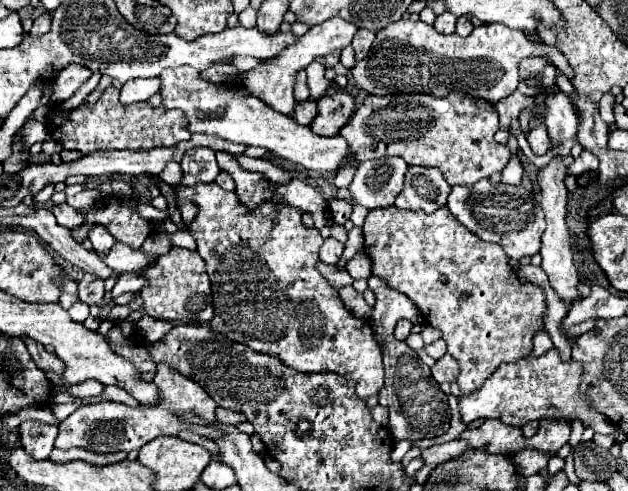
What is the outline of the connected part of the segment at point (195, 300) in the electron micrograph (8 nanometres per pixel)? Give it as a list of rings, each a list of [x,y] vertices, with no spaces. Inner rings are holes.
[[[172,248],[168,256],[158,258],[152,266],[144,270],[150,286],[144,288],[144,312],[156,320],[170,322],[200,322],[206,324],[212,320],[212,290],[206,276],[206,264],[198,252],[184,248]]]

